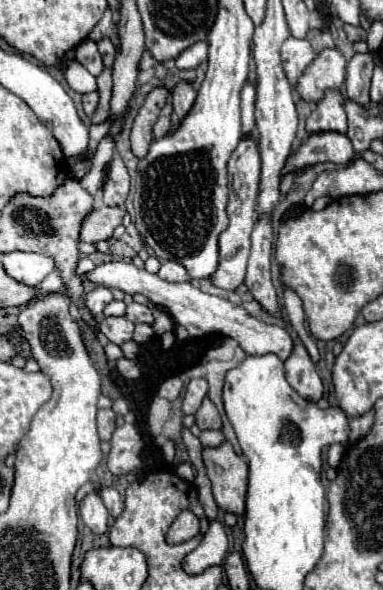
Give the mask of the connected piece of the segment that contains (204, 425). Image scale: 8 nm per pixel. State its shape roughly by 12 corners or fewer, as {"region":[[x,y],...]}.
{"region":[[206,397],[196,411],[196,425],[220,429],[222,421],[214,403]]}

